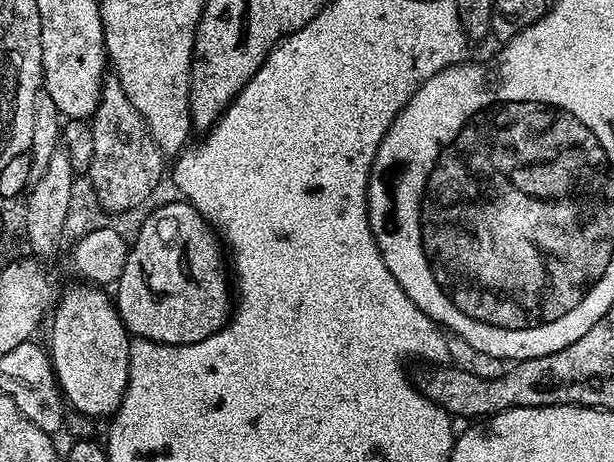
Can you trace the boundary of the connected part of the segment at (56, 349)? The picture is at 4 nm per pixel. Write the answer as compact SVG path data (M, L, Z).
M77 284L62 293L52 311L53 335L47 341L47 353L53 363L53 375L68 405L89 418L105 418L116 414L129 383L129 344L131 335L117 315L114 299L96 284Z

